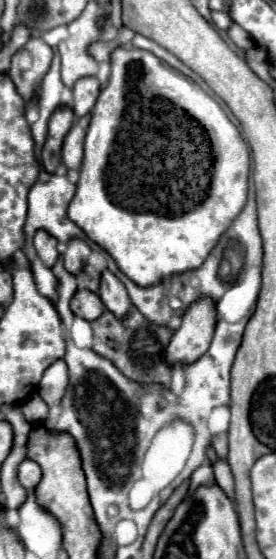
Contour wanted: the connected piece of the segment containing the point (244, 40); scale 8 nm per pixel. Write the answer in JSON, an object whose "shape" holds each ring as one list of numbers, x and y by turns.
{"shape":[[232,24,232,26,230,26,228,36,230,36,230,40,232,40,238,48,242,48,242,50,248,50,248,48,254,44,254,42,252,42,252,38,248,36,248,32,246,32,244,28,236,26,236,24]]}

